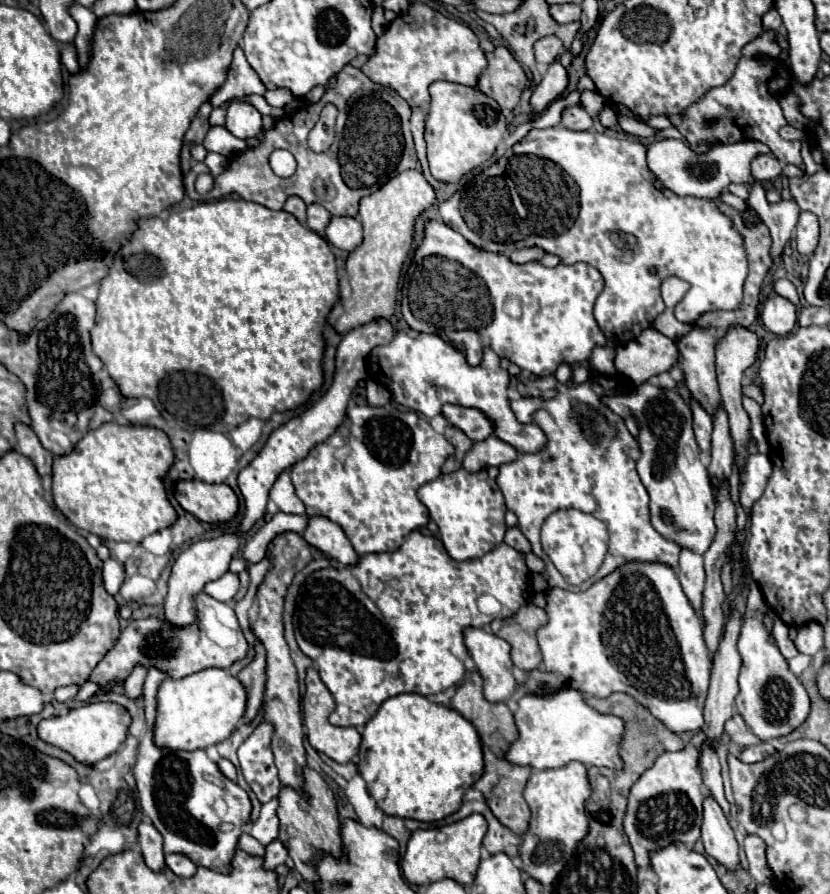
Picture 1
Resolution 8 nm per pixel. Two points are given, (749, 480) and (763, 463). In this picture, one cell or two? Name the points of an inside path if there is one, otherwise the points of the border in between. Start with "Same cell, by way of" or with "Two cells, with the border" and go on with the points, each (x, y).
Same cell, by way of (752, 463)

